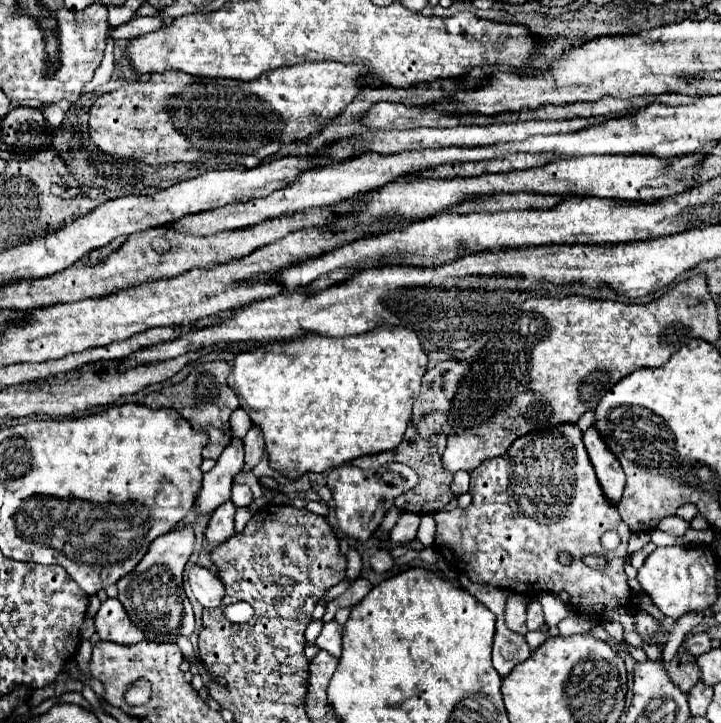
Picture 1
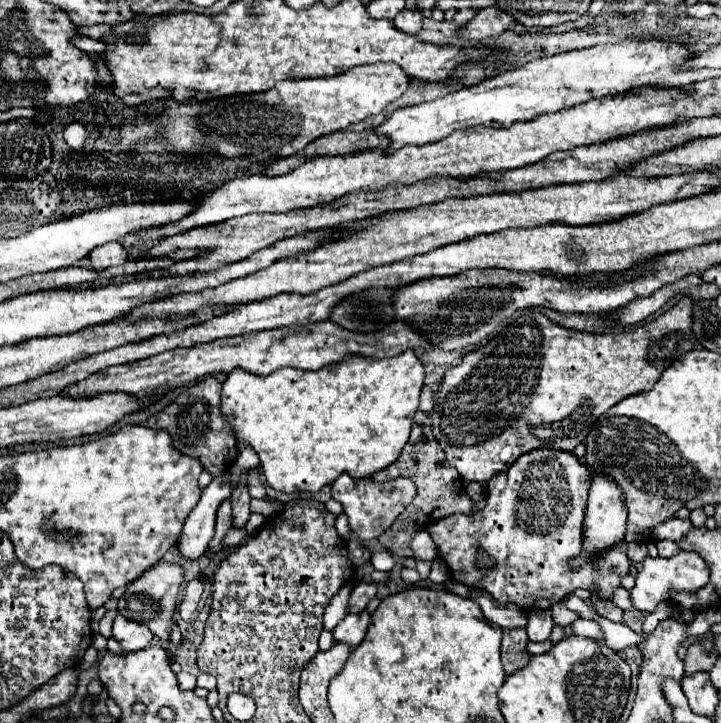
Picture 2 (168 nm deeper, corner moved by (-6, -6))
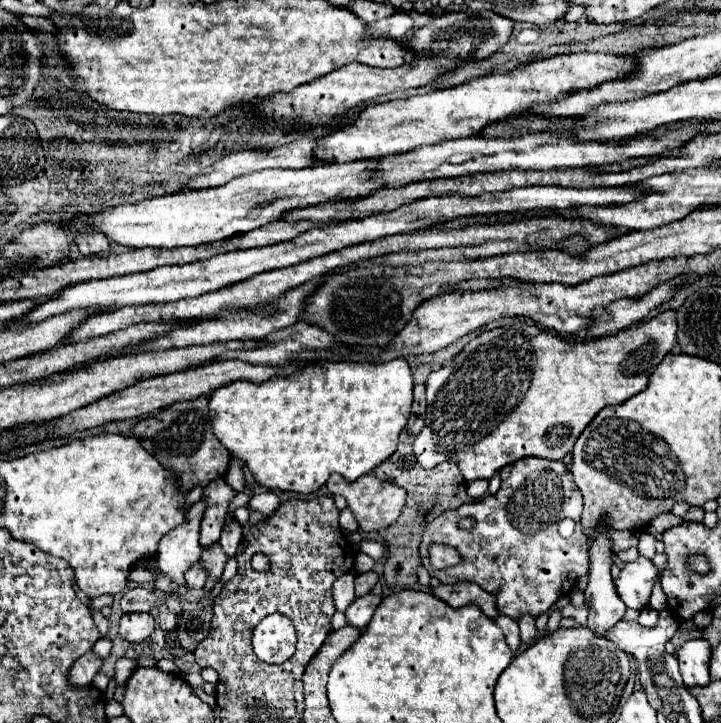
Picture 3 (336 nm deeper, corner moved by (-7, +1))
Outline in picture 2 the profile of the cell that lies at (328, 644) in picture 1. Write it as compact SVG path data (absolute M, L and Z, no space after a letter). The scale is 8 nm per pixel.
M361 611L361 613L349 613L345 615L345 619L333 629L333 637L337 643L347 643L349 647L357 647L367 631L369 625L369 613Z

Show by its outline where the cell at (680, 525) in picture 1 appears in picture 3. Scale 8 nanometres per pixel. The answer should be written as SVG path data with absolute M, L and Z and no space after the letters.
M668 512L668 514L660 514L660 516L652 518L650 524L648 524L648 528L646 528L646 532L658 534L658 532L666 532L668 528L678 526L678 524L682 524L682 518L678 518L678 516L674 516L672 512Z

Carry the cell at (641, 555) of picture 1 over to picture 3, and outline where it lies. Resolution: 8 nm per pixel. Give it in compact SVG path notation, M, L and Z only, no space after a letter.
M642 532L640 534L640 542L638 542L638 552L642 554L642 556L646 556L646 558L654 558L654 554L656 554L656 540L654 540L654 536L652 534L648 534L648 532Z

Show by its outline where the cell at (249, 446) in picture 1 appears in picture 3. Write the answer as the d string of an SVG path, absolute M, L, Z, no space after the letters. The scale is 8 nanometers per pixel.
M228 520L224 524L224 530L222 530L222 538L220 538L220 546L222 550L226 552L228 558L232 558L240 546L240 540L242 540L242 526L236 522L236 520Z

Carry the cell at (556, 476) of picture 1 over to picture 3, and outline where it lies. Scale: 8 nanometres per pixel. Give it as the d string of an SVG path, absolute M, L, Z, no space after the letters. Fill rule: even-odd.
M524 458L502 468L500 476L502 486L496 494L444 512L424 526L420 558L430 576L438 578L442 584L474 582L482 590L494 594L496 610L504 616L540 616L548 612L560 596L570 594L576 580L588 572L586 536L580 526L580 490L572 480L572 472L558 460ZM464 516L474 520L470 530L458 528L458 520ZM562 518L572 518L576 522L572 538L562 538L558 534L558 522ZM432 542L456 548L462 562L446 570L436 570L428 560L428 546Z

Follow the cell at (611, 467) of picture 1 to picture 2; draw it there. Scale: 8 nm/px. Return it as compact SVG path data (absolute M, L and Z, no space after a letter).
M593 475L591 481L593 483L589 489L589 505L587 505L587 515L583 523L583 535L585 535L585 545L583 545L583 555L581 555L583 561L587 561L585 557L591 557L623 541L625 521L627 521L627 505L623 503L623 491L619 491L619 485L611 483L611 479L603 479L603 475Z

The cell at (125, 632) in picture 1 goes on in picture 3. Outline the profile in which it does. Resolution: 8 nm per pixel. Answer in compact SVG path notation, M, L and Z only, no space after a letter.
M150 612L144 614L124 614L120 620L120 636L128 642L146 642L156 630L154 616Z

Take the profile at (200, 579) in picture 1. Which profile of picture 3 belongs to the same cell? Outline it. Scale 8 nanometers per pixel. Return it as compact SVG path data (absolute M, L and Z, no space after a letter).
M202 560L196 564L196 566L192 566L192 568L188 568L188 572L186 572L186 582L188 582L188 588L204 588L204 584L206 584L206 570L204 570L204 564L202 564Z

